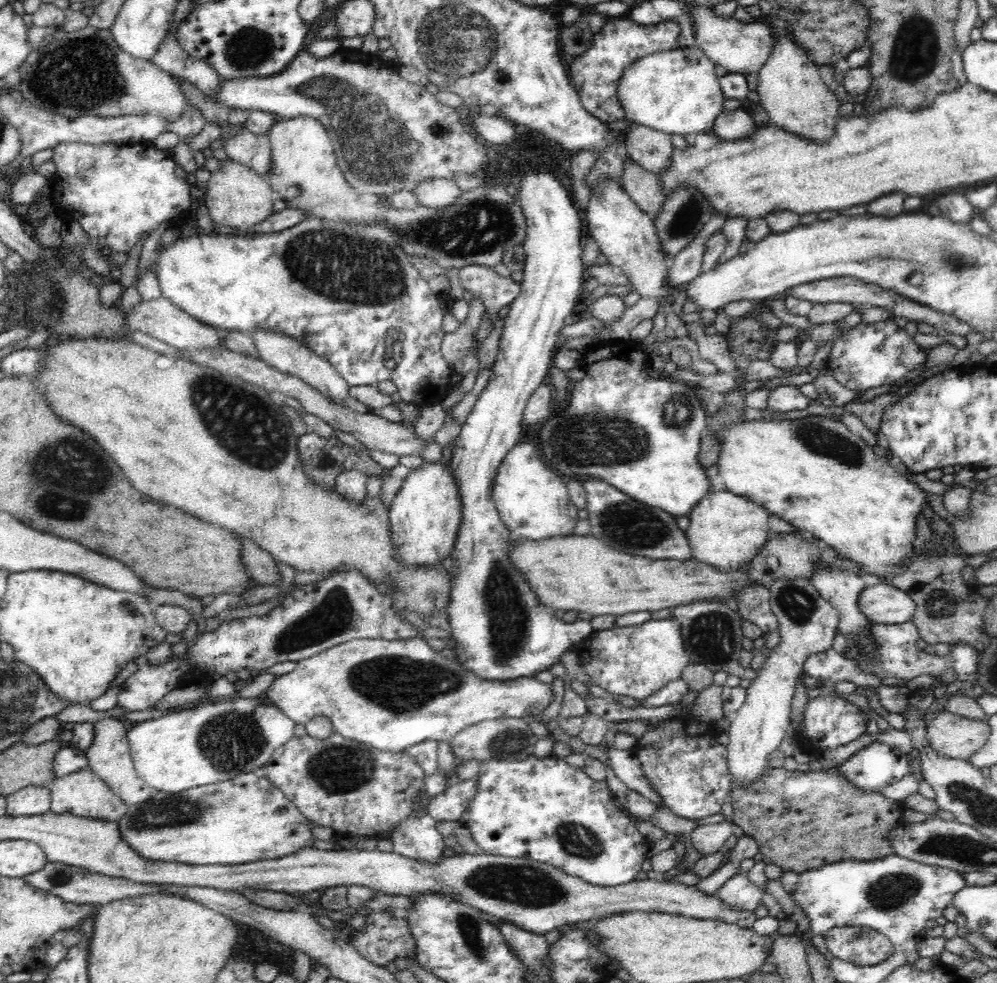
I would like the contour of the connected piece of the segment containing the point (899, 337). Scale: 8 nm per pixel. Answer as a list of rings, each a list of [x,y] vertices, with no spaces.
[[[893,316],[873,324],[862,321],[857,327],[841,332],[833,339],[828,357],[838,383],[867,396],[894,387],[898,380],[925,364],[926,359],[926,350],[904,331],[904,327],[896,324]]]

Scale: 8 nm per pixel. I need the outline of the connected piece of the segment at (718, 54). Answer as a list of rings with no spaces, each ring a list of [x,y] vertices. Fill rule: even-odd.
[[[685,2],[694,25],[694,47],[701,48],[706,56],[716,65],[726,68],[730,73],[750,74],[758,72],[770,56],[771,45],[774,44],[774,34],[769,25],[755,20],[752,23],[742,23],[731,17],[716,16],[711,8]]]

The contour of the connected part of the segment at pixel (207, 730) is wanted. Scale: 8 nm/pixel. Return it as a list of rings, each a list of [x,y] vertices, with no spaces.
[[[256,696],[154,714],[140,723],[130,725],[127,739],[135,771],[143,778],[143,782],[155,791],[176,793],[230,780],[242,772],[252,772],[256,766],[265,766],[272,753],[293,737],[296,726],[267,697]]]

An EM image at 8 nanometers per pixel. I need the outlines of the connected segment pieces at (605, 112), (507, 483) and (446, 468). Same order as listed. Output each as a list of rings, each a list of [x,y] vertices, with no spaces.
[[[626,17],[607,18],[601,30],[593,36],[588,50],[575,56],[567,66],[570,82],[578,93],[586,111],[604,123],[626,119],[626,112],[618,97],[618,84],[626,68],[642,56],[678,49],[681,28],[675,20],[644,26]]]
[[[530,442],[516,444],[514,448],[510,449],[510,452],[506,453],[494,478],[492,499],[494,499],[495,507],[508,530],[516,536],[524,536],[524,538],[530,538],[530,540],[544,540],[544,538],[552,538],[552,536],[568,536],[568,534],[574,532],[579,521],[578,508],[570,499],[566,484],[562,481],[560,475],[550,468],[545,460],[542,460],[537,444],[530,444]]]
[[[427,462],[410,470],[398,494],[389,504],[390,536],[398,563],[411,566],[434,566],[454,548],[458,528],[462,524],[462,501],[450,464]]]

